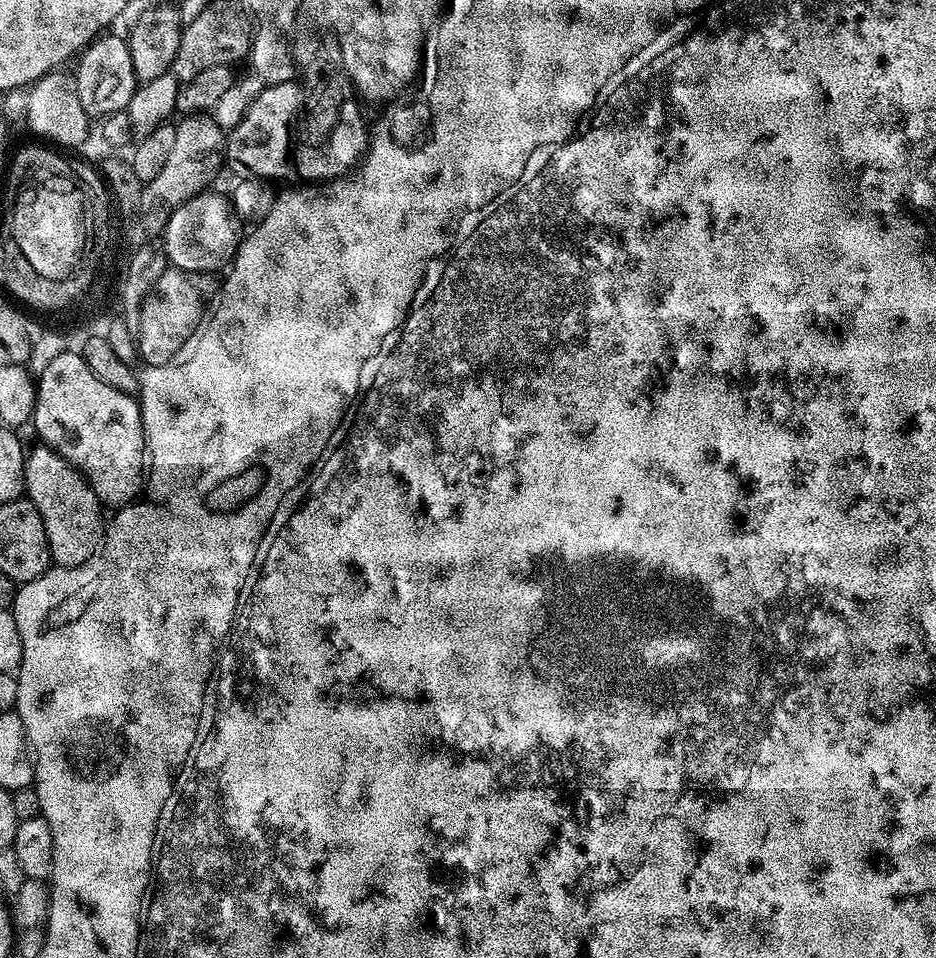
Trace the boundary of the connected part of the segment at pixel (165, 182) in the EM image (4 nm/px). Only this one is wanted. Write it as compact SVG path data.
M188 114L182 120L176 124L174 147L166 166L162 166L161 172L144 186L144 191L152 196L152 200L164 200L164 204L168 204L167 210L171 212L205 191L204 164L208 164L209 177L215 178L222 167L220 156L222 160L226 148L225 129L216 124L214 115Z

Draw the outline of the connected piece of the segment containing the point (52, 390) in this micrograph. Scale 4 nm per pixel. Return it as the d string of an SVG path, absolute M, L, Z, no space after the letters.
M63 350L50 364L38 373L36 380L36 405L31 427L40 435L41 445L53 448L85 482L92 487L101 505L123 506L133 503L141 495L146 484L146 445L144 423L140 417L140 405L136 396L127 396L114 386L106 386L90 366L86 366L79 351Z

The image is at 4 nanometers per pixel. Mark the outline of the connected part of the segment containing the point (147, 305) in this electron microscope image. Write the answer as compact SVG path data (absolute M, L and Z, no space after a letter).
M169 266L154 282L151 292L141 305L141 333L136 338L138 356L141 361L145 360L145 365L163 366L173 363L181 355L180 347L188 339L189 343L201 327L206 316L204 292L196 280L199 279L193 273Z

